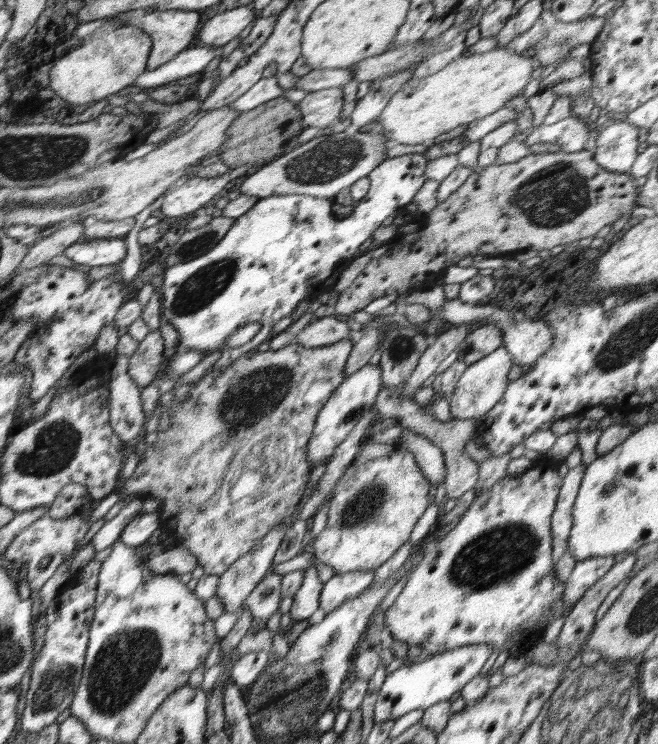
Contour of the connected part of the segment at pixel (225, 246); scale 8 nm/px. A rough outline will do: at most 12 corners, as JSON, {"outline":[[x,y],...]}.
{"outline":[[386,159],[336,220],[333,200],[261,198],[199,257],[168,267],[161,316],[210,354],[246,323],[274,336],[334,288],[427,182]]}

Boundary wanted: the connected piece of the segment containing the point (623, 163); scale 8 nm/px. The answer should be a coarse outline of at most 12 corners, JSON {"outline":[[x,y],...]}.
{"outline":[[615,121],[598,132],[594,160],[629,172],[640,128]]}

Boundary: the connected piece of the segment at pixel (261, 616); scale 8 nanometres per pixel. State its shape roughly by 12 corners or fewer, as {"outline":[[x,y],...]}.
{"outline":[[266,575],[243,609],[268,622],[281,604],[281,580]]}

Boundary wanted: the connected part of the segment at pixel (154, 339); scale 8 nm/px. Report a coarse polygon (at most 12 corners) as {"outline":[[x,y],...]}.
{"outline":[[158,328],[139,342],[128,374],[140,388],[155,382],[165,360]]}

